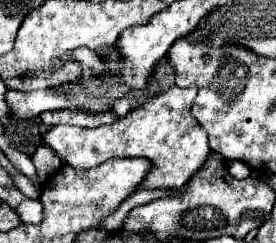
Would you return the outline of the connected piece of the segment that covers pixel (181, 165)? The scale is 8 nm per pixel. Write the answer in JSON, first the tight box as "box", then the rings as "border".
{"box":[40,88,210,188],"border":[[[170,88],[168,92],[152,98],[144,106],[130,110],[124,118],[114,124],[98,128],[80,126],[54,126],[44,134],[40,144],[50,146],[64,160],[64,164],[86,170],[100,166],[108,158],[134,158],[142,156],[152,160],[154,170],[146,176],[148,188],[180,188],[190,180],[190,176],[206,162],[210,154],[208,134],[200,128],[196,118],[190,114],[192,102],[196,98],[196,88]]]}

